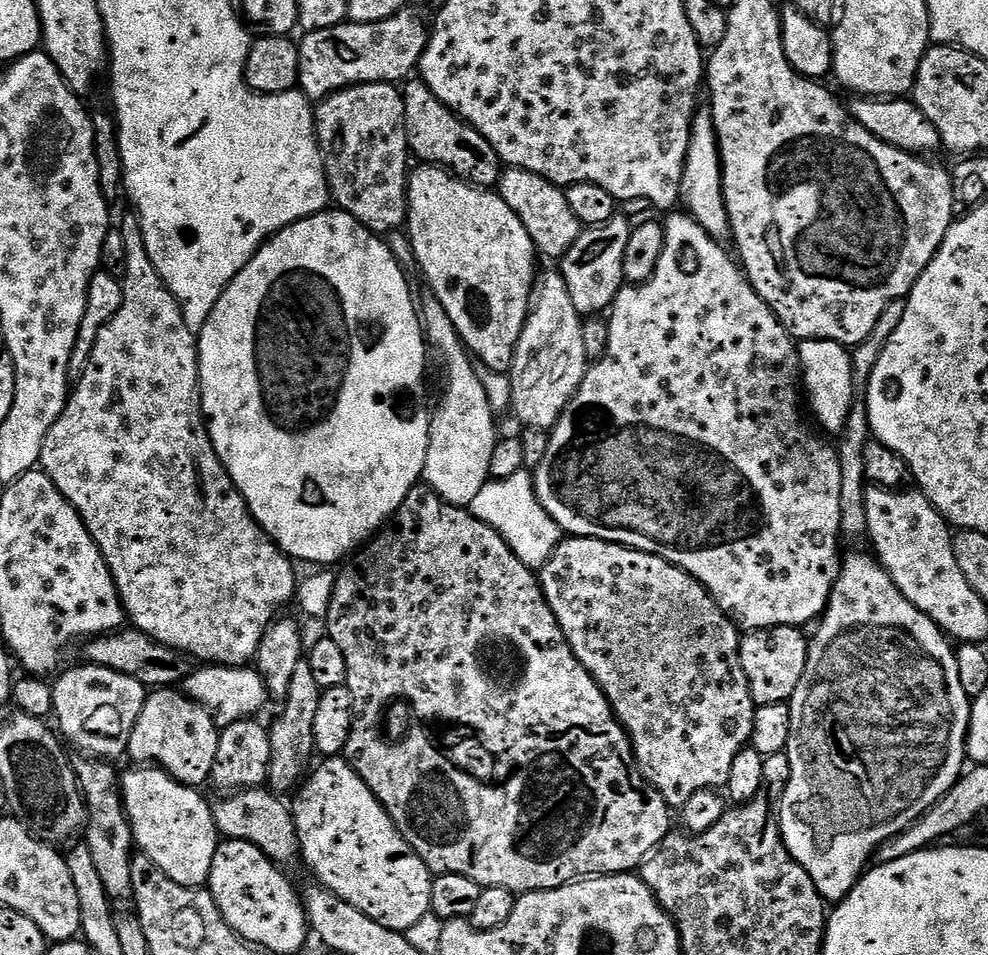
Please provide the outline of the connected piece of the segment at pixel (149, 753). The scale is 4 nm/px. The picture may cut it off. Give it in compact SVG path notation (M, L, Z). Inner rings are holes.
M175 687L158 688L144 697L142 714L138 714L138 722L134 722L126 756L137 765L155 766L170 774L179 784L200 790L212 779L219 737L220 729L201 704Z

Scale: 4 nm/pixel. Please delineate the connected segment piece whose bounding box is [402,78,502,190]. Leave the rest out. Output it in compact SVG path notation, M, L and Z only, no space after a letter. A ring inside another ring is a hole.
M412 78L403 85L404 105L406 106L406 138L408 150L417 161L435 164L451 172L458 180L465 180L478 188L495 189L500 182L502 165L494 146L467 124L458 114L454 114L419 78Z

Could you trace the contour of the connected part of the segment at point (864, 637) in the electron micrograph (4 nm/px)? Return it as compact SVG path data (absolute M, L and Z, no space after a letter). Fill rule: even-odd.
M852 552L843 557L840 572L832 584L832 593L828 599L828 607L823 616L819 617L820 629L811 633L806 658L806 670L802 674L802 682L798 682L798 690L794 690L790 701L790 742L787 746L788 766L786 783L780 794L778 805L778 827L784 839L784 848L789 857L810 874L818 894L826 902L839 902L848 897L853 886L860 881L866 871L866 865L876 849L890 838L906 830L946 790L954 787L966 768L968 751L968 723L972 713L972 700L962 690L962 681L958 678L958 662L949 637L940 631L931 618L922 614L918 606L914 606L894 586L890 574L880 565L875 555L864 552Z

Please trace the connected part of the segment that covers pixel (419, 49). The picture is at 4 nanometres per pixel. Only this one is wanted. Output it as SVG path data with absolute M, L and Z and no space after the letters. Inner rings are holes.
M405 10L382 22L353 24L345 22L330 26L326 30L305 32L299 37L298 47L298 88L309 100L319 102L324 97L341 92L343 88L353 88L355 84L394 84L407 81L420 67L420 59L428 45L429 25L413 10Z

